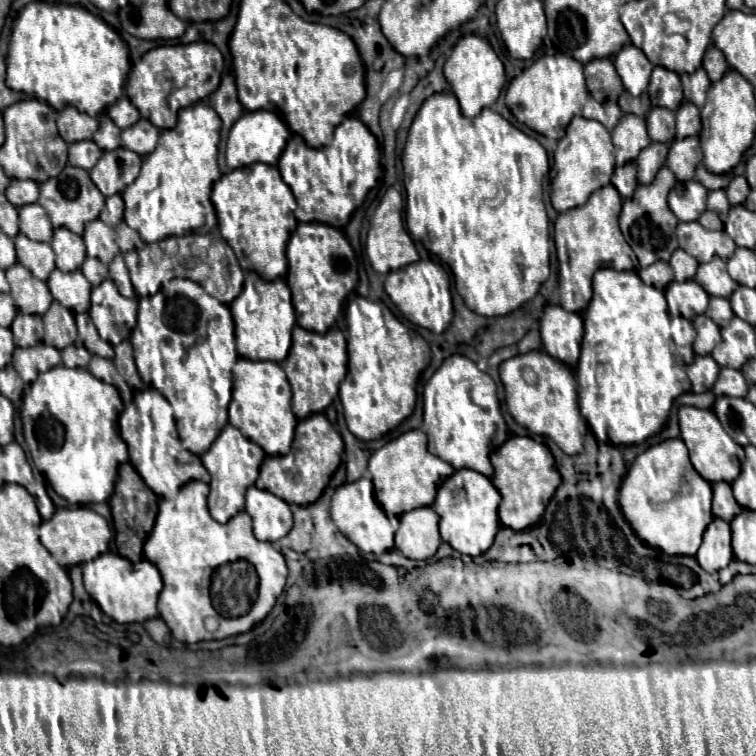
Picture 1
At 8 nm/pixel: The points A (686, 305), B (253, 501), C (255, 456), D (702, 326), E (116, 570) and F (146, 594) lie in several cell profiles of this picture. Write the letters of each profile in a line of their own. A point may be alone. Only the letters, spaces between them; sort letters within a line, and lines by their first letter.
A
B
C
D
E F

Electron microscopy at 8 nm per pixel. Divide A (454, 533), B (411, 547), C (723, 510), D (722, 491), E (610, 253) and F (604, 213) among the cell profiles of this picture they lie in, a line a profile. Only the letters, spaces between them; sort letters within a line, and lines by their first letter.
A
B
C D
E F

